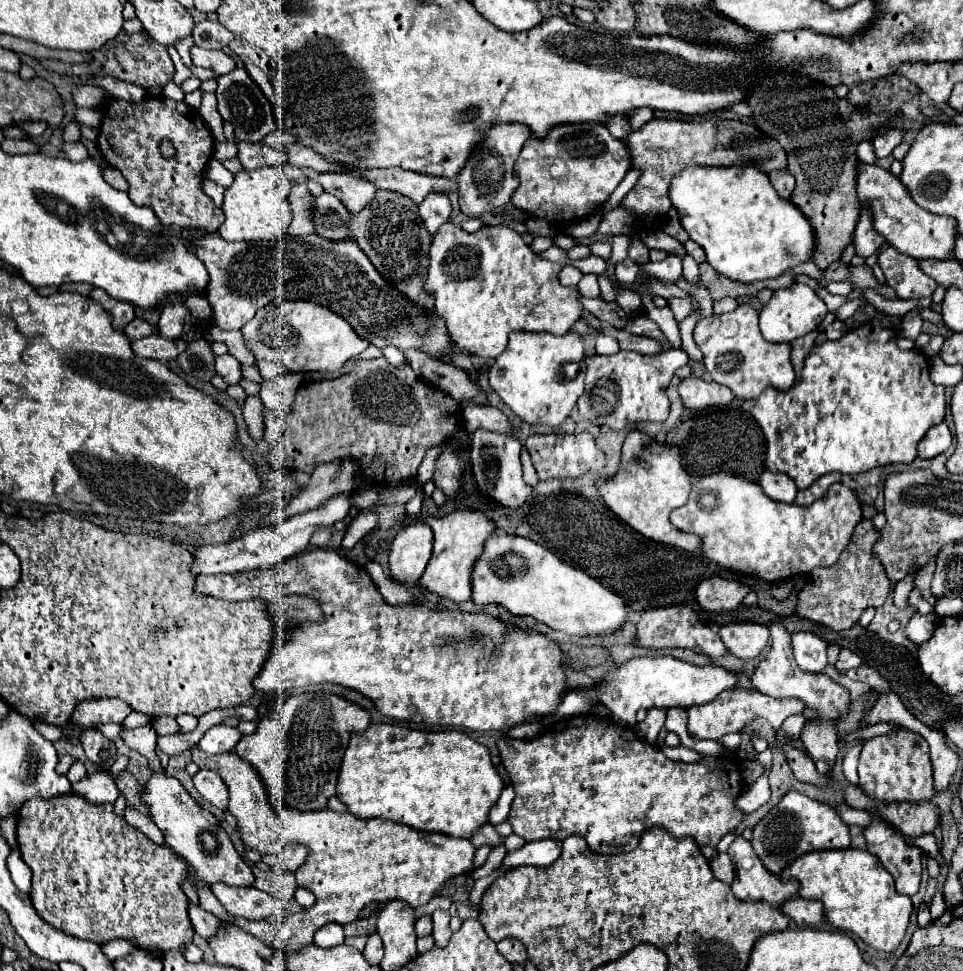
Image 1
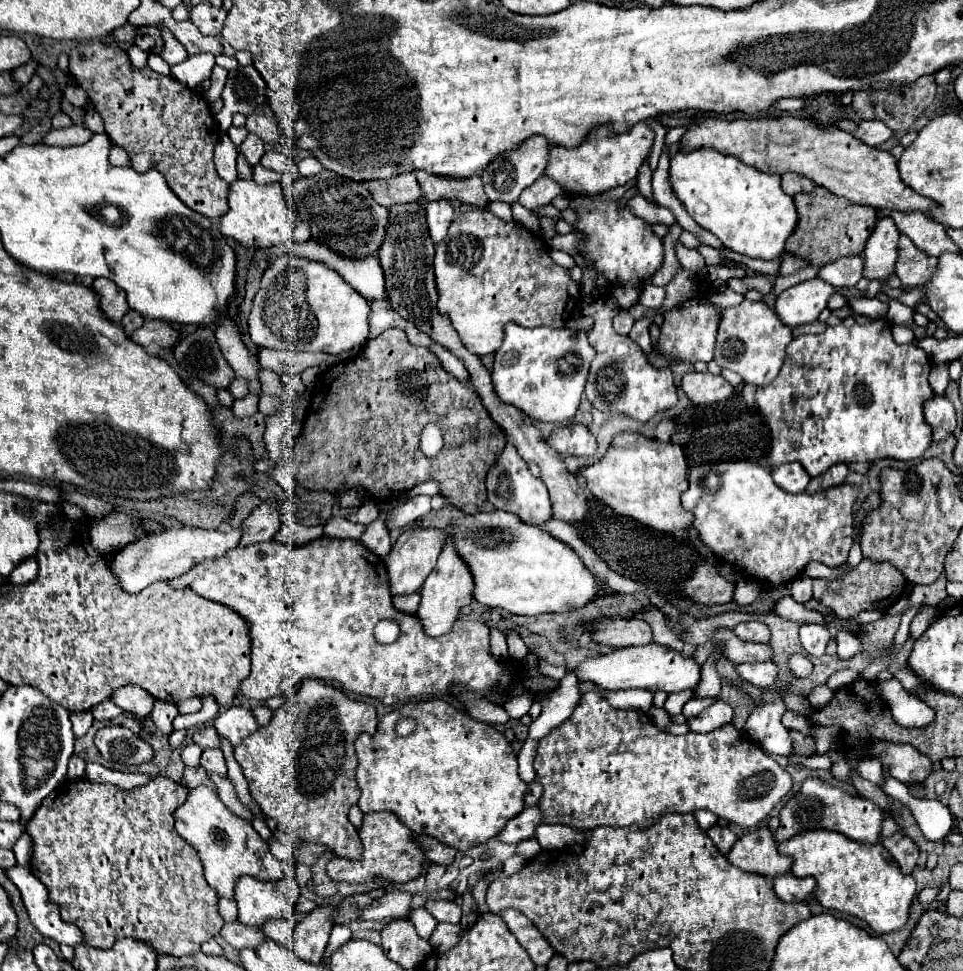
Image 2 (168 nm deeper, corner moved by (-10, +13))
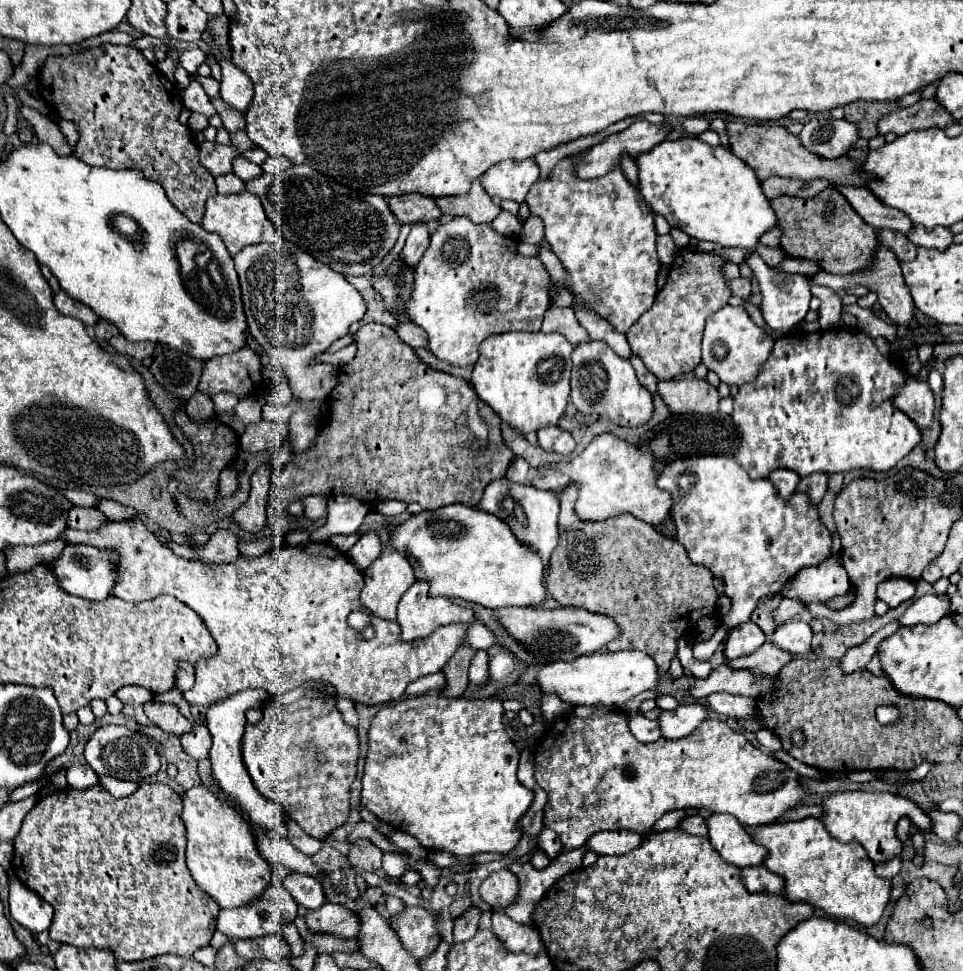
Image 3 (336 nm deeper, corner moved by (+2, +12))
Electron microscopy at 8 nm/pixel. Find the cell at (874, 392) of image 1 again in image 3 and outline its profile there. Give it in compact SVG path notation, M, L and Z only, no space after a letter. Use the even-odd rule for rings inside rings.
M828 329L828 331L816 331L816 333L790 333L780 337L774 343L774 349L770 353L770 357L766 359L766 363L762 365L762 371L758 373L758 379L754 379L754 383L746 383L742 387L738 387L736 395L734 395L734 411L732 411L732 421L734 427L738 429L738 449L734 453L736 463L750 475L750 479L764 479L768 477L774 469L792 469L796 471L800 477L806 477L810 473L848 473L848 471L856 471L856 469L870 469L870 471L890 471L902 457L906 457L918 443L920 443L920 429L918 425L904 415L902 411L894 409L892 405L892 397L896 393L896 389L900 389L904 381L904 369L902 365L896 365L894 361L890 361L888 357L884 357L872 339L868 339L860 329Z

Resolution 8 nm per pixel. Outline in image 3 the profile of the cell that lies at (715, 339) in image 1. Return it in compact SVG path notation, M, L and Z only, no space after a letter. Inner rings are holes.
M726 305L706 319L706 331L702 339L702 363L714 371L726 385L752 383L760 371L760 365L768 359L774 347L772 337L768 337L744 311L744 307Z

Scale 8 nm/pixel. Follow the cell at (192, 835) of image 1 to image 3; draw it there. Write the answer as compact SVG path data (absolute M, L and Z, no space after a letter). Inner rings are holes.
M204 785L192 787L184 797L182 821L188 831L186 863L196 883L222 907L232 909L250 903L270 885L272 867L258 855L250 827L230 809L210 795Z

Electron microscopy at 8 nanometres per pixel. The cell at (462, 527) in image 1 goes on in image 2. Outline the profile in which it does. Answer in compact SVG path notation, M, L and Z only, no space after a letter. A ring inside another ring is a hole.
M448 538L442 552L440 552L436 568L430 572L430 576L426 578L426 582L424 582L422 590L420 590L422 602L418 606L416 616L420 616L424 632L430 634L430 636L446 634L452 628L454 620L458 618L460 608L468 606L472 602L470 590L474 590L474 578L470 574L470 568L466 566L466 562L462 562L460 554L454 550L454 540Z

